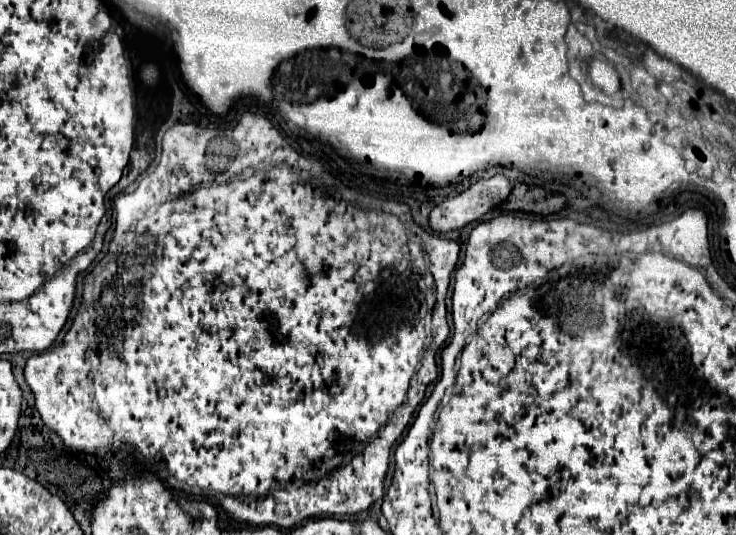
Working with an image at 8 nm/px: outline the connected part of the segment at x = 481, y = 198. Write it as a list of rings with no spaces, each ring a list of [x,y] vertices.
[[[497,174],[489,180],[479,180],[455,198],[443,200],[429,214],[429,226],[437,232],[449,232],[481,220],[487,212],[505,202],[511,194],[511,180]]]

